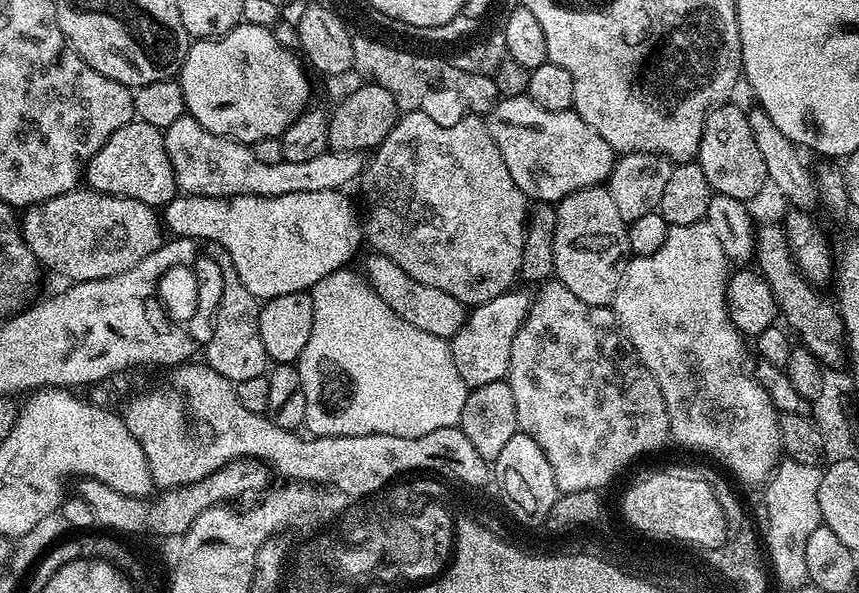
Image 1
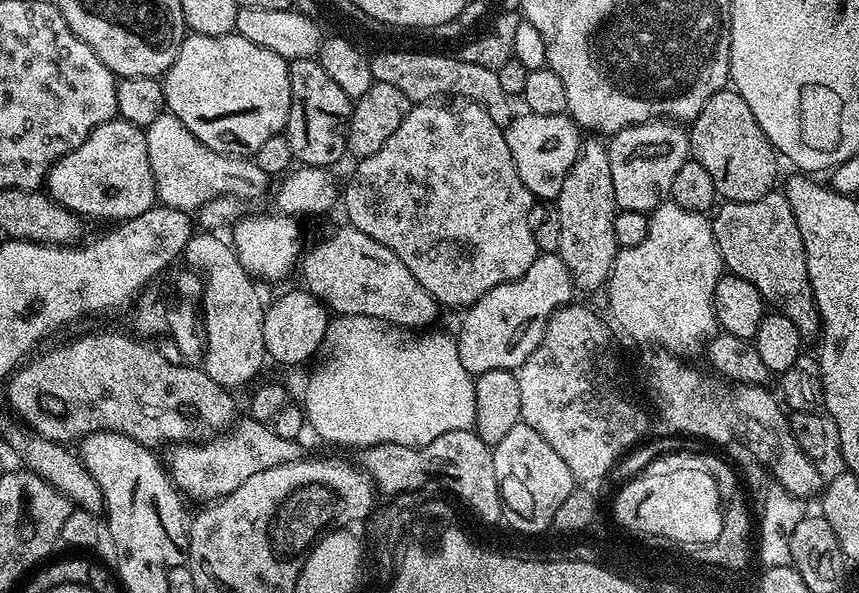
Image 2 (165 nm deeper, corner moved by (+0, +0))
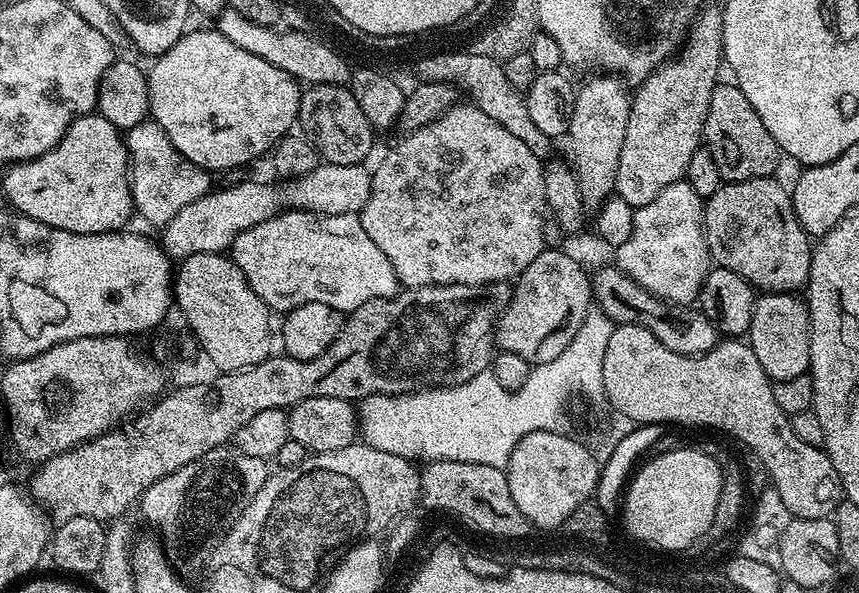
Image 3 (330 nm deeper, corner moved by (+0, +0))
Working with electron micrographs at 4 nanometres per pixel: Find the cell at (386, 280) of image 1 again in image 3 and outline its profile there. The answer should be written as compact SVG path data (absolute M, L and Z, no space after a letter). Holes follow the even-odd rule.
M285 210L266 222L242 230L234 238L230 258L246 282L276 314L287 314L306 302L326 302L347 314L374 298L390 298L401 291L390 258L362 230L356 214L321 216L318 212Z

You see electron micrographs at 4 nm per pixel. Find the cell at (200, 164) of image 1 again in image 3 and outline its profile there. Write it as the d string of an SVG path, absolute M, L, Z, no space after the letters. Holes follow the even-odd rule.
M149 118L138 126L127 129L128 181L132 183L132 206L137 217L141 216L148 224L163 226L178 214L178 210L190 206L207 192L213 191L213 173L207 168L190 162L166 138L162 126Z

